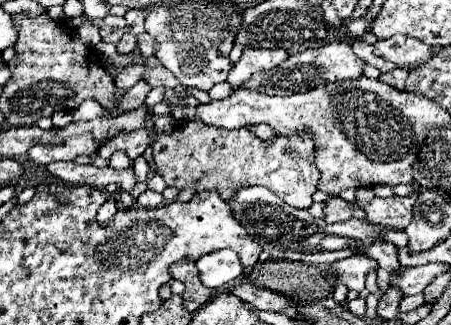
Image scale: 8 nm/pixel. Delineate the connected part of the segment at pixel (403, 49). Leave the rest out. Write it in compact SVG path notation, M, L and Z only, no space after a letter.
M396 34L388 40L376 42L376 54L394 62L396 66L410 70L418 68L418 64L424 64L434 56L434 48L430 44L422 44L422 40L414 40L404 34Z

